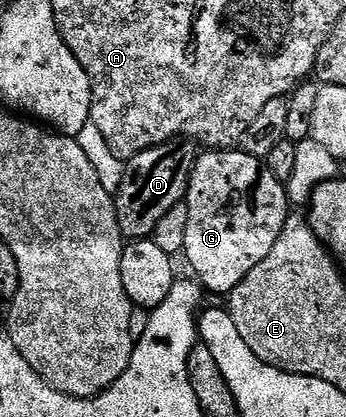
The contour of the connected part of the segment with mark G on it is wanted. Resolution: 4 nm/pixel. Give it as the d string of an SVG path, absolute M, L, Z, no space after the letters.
M207 150L196 159L187 183L185 203L189 210L189 227L185 230L182 255L191 263L194 279L208 293L230 294L243 281L245 274L273 250L273 242L283 229L289 215L289 201L285 184L266 167L264 161L242 150Z

